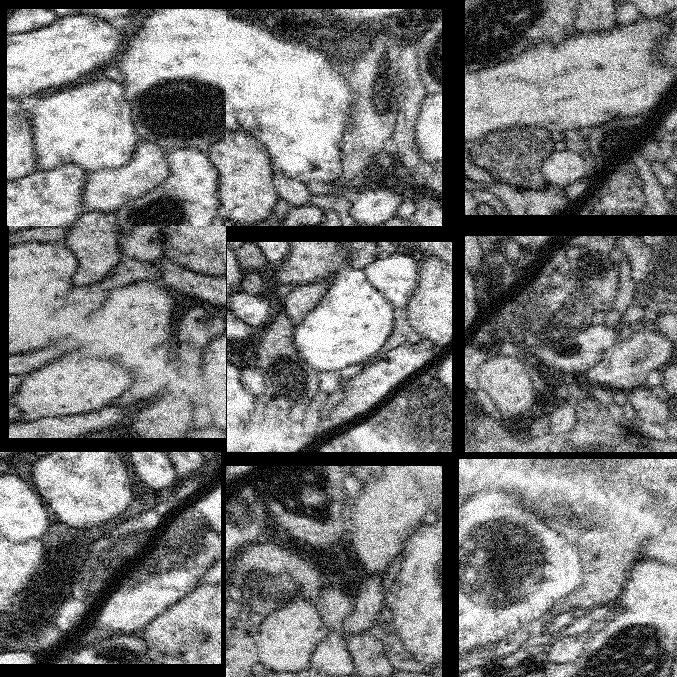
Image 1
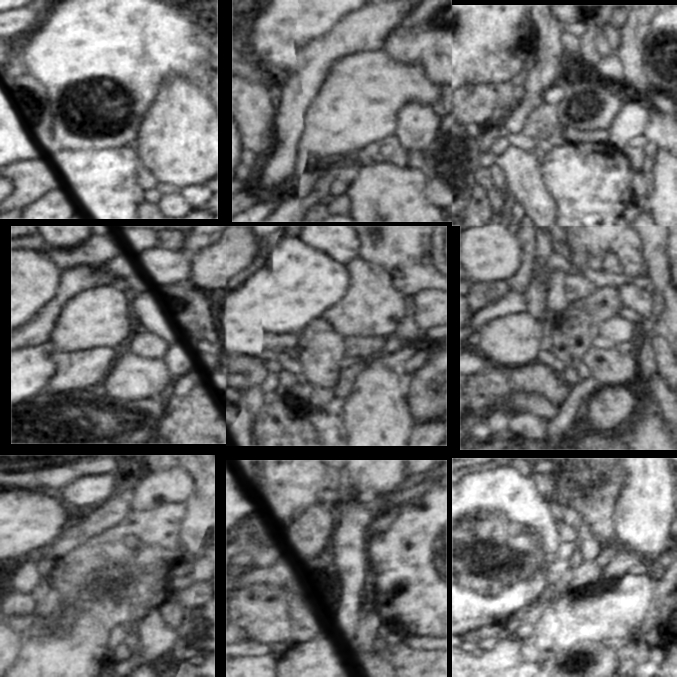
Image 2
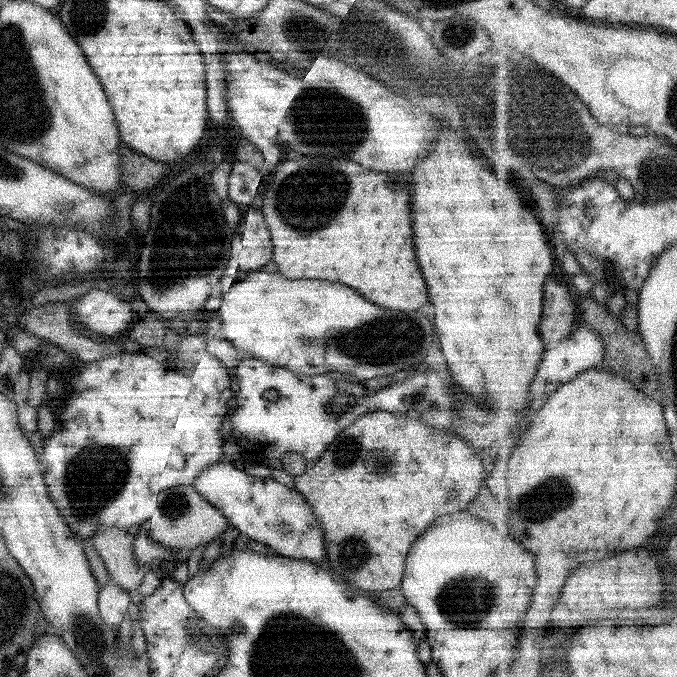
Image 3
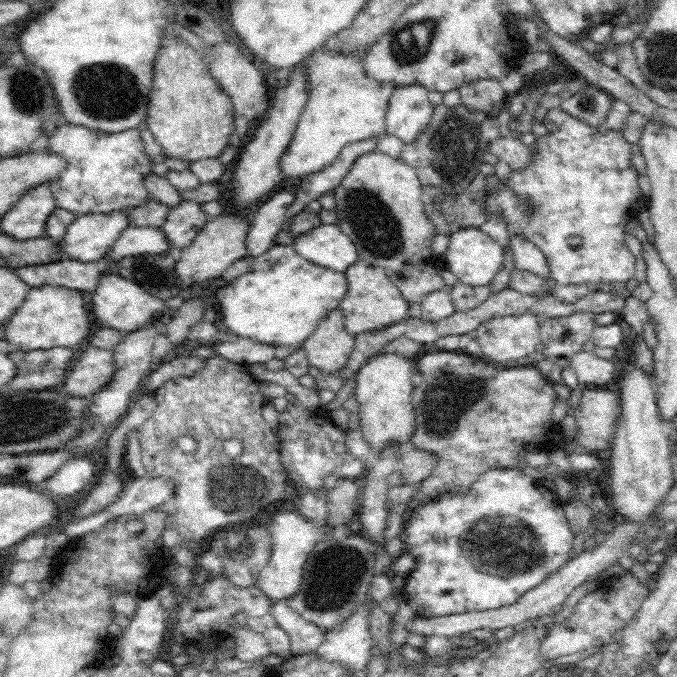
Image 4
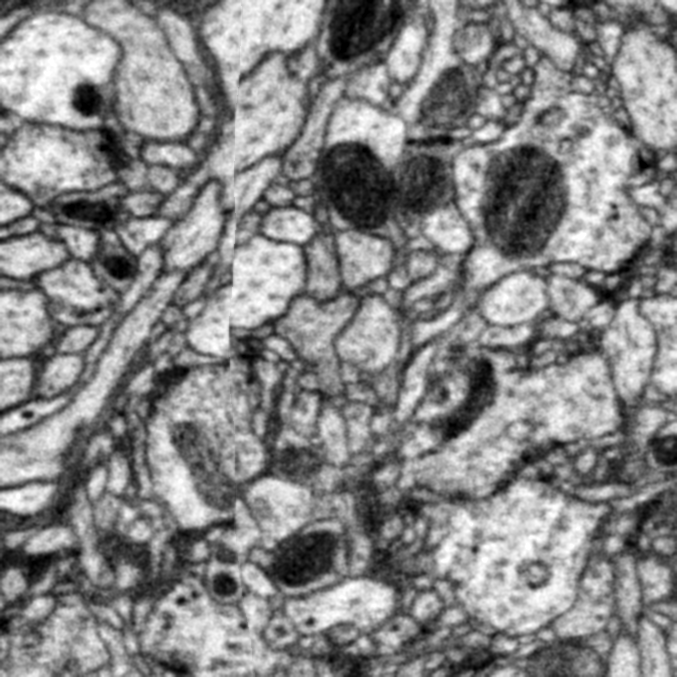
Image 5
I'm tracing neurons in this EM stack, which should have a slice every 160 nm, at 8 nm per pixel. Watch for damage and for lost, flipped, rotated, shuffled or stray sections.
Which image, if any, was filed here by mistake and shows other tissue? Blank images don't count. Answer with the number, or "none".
3

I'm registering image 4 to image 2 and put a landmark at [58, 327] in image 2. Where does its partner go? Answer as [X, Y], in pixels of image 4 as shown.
[36, 330]

